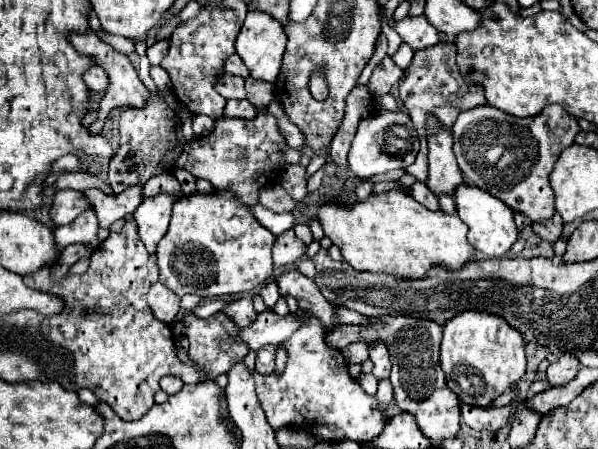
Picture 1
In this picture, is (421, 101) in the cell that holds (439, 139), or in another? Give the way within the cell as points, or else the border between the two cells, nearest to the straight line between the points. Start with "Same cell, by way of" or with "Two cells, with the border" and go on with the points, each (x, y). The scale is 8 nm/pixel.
Two cells, with the border (426, 177), (429, 176), (428, 140), (426, 135), (429, 121), (427, 118), (430, 115), (434, 116), (436, 121), (442, 126), (442, 129), (451, 131)

